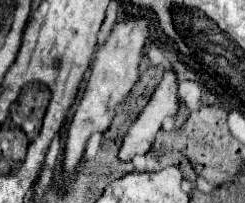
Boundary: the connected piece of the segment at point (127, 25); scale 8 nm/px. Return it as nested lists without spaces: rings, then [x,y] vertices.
[[[139,18],[139,20],[123,20],[123,22],[117,22],[109,34],[109,38],[105,40],[103,48],[97,50],[95,54],[95,62],[93,62],[93,68],[91,68],[91,76],[87,80],[87,88],[85,88],[85,94],[73,114],[73,120],[71,120],[71,126],[69,126],[69,132],[67,132],[67,140],[65,140],[65,152],[63,152],[63,178],[69,178],[75,174],[77,166],[81,164],[83,160],[83,154],[85,154],[85,146],[87,146],[87,140],[91,138],[93,132],[105,132],[115,114],[117,114],[117,108],[125,102],[127,94],[131,92],[131,88],[135,86],[137,82],[137,68],[139,68],[139,56],[143,52],[143,44],[147,40],[147,18]]]

